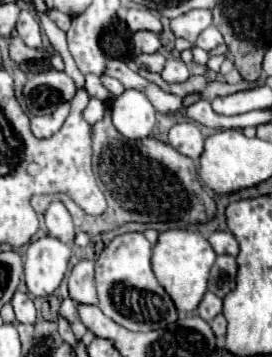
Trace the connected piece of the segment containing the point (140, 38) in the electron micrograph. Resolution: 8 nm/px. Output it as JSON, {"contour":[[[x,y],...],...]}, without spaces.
{"contour":[[[135,32],[133,44],[135,44],[135,54],[151,54],[161,50],[161,40],[155,32]]]}

